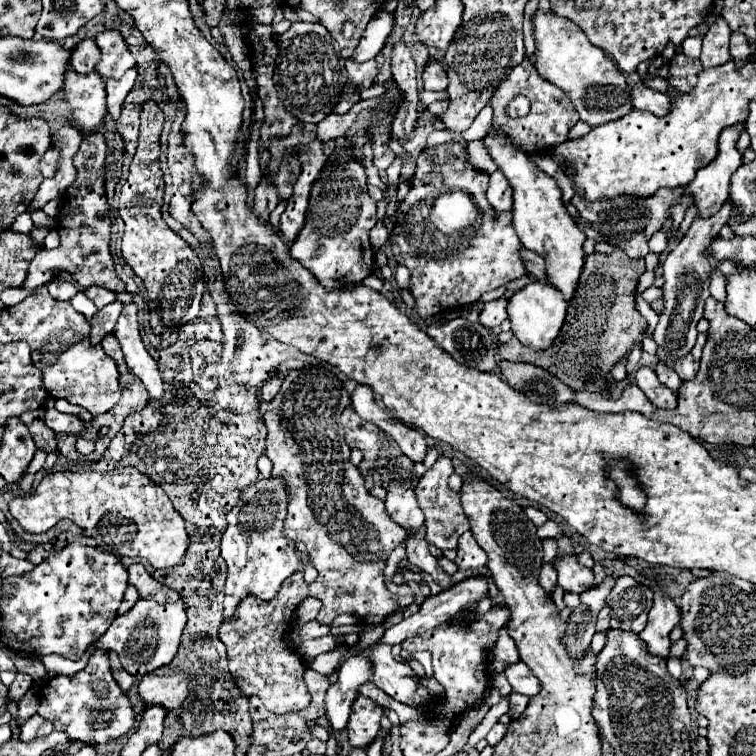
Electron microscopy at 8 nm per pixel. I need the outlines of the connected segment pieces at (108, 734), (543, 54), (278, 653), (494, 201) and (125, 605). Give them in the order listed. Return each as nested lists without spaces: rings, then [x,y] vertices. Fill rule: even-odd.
[[[96,648],[84,670],[72,676],[54,676],[40,692],[38,714],[52,722],[54,730],[62,730],[70,740],[84,744],[106,744],[128,734],[136,722],[132,704],[110,672],[108,652]]]
[[[538,10],[534,18],[534,38],[534,66],[538,74],[568,94],[582,122],[586,122],[592,128],[602,126],[606,122],[622,118],[626,112],[634,108],[630,102],[630,86],[618,70],[618,66],[614,66],[614,60],[602,48],[592,46],[582,28],[576,26],[572,20],[556,14],[544,16]]]
[[[294,572],[284,584],[282,590],[278,592],[276,598],[272,600],[260,600],[254,598],[254,594],[248,594],[236,610],[234,618],[226,618],[220,624],[220,640],[226,644],[226,652],[228,652],[228,664],[230,664],[230,674],[234,684],[238,686],[238,690],[244,696],[258,696],[262,700],[262,704],[266,706],[266,710],[274,712],[274,714],[284,714],[290,710],[302,710],[310,704],[310,694],[304,686],[304,670],[306,664],[302,660],[302,656],[298,652],[292,650],[290,640],[288,640],[288,632],[292,630],[294,624],[294,612],[298,608],[298,604],[308,596],[308,584],[304,582],[304,574],[302,572]]]
[[[502,172],[490,174],[490,184],[488,184],[486,196],[488,196],[488,202],[496,210],[510,210],[512,208],[512,190],[510,190],[510,184],[506,182]]]
[[[128,586],[128,590],[126,590],[126,594],[124,594],[124,600],[122,600],[122,604],[120,604],[120,614],[122,612],[126,612],[126,610],[130,610],[134,604],[136,604],[136,600],[138,600],[140,596],[138,596],[138,590],[134,590],[134,586]]]

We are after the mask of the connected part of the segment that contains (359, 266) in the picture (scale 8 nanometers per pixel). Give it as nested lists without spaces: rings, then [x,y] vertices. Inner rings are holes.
[[[346,138],[346,146],[334,150],[314,180],[306,224],[290,246],[292,258],[306,266],[326,290],[332,290],[336,282],[360,284],[374,272],[374,248],[368,242],[368,232],[378,222],[376,200],[372,200],[366,190],[368,184],[364,172],[362,162],[356,158],[354,148]]]

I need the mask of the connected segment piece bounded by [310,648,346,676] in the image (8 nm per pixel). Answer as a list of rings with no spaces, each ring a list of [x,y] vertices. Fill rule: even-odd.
[[[336,648],[336,650],[332,650],[332,652],[326,652],[326,654],[316,656],[316,658],[312,660],[310,668],[316,670],[316,672],[320,672],[320,674],[330,676],[330,674],[334,674],[334,670],[338,668],[338,664],[342,662],[344,656],[346,656],[346,652],[340,652],[340,648]]]

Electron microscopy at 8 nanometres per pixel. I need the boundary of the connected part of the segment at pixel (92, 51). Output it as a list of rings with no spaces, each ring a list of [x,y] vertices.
[[[84,38],[82,42],[76,44],[76,48],[72,48],[70,62],[78,74],[88,74],[88,72],[94,72],[98,58],[100,58],[100,50],[96,42],[92,38]]]

